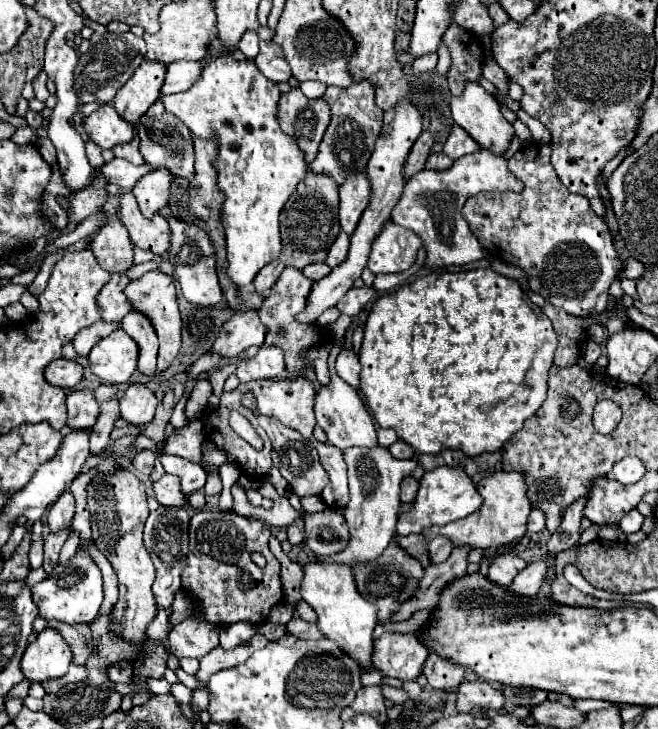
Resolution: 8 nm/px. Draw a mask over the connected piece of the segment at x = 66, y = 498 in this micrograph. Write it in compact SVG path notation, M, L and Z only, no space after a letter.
M63 492L49 508L47 512L47 522L49 522L49 528L51 532L57 532L65 526L71 524L73 520L73 512L75 512L75 500L73 500L73 494L71 492Z

